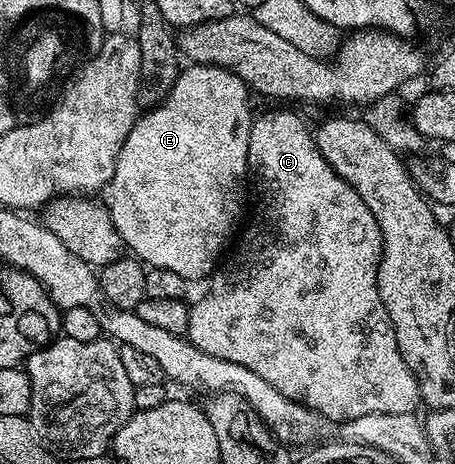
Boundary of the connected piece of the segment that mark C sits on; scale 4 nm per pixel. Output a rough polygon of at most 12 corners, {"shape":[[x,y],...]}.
{"shape":[[291,110],[189,309],[201,352],[342,424],[412,413],[373,212]]}

